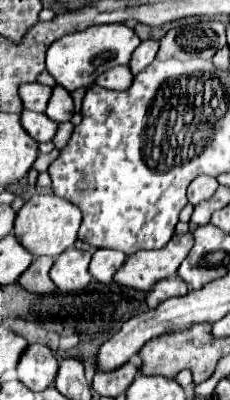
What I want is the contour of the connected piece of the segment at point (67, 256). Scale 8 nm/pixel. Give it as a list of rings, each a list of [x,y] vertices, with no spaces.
[[[74,246],[68,248],[66,252],[62,252],[50,270],[52,282],[62,292],[76,292],[76,290],[88,286],[88,282],[90,282],[90,274],[88,274],[90,256],[92,256],[90,252],[74,248]]]

